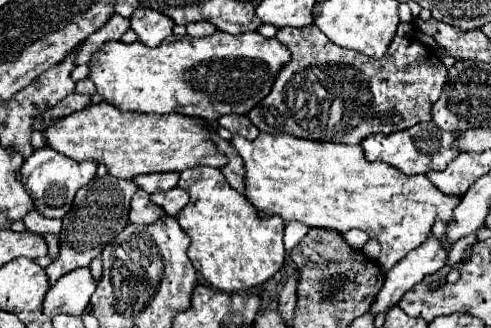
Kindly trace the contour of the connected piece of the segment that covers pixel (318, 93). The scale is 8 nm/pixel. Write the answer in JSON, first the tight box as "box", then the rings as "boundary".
{"box":[247,25,447,145],"boundary":[[[315,25],[279,29],[277,39],[293,53],[293,57],[281,69],[271,93],[247,113],[251,123],[263,133],[287,133],[299,139],[347,145],[361,143],[365,137],[375,133],[391,135],[421,121],[431,121],[431,105],[439,99],[447,79],[447,69],[441,59],[417,37],[395,37],[395,41],[389,45],[389,51],[381,59],[371,59],[363,53],[335,45]]]}

